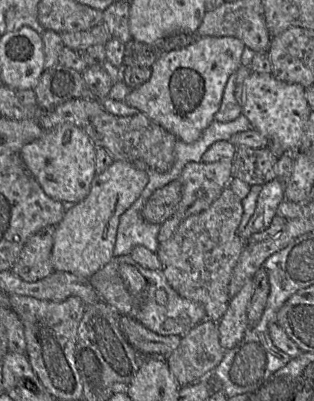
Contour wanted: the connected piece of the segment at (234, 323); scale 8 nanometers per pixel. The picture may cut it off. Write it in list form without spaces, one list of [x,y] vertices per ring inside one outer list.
[[[252,278],[229,300],[227,311],[218,321],[220,344],[227,351],[237,345],[250,330],[247,309],[253,293]]]

